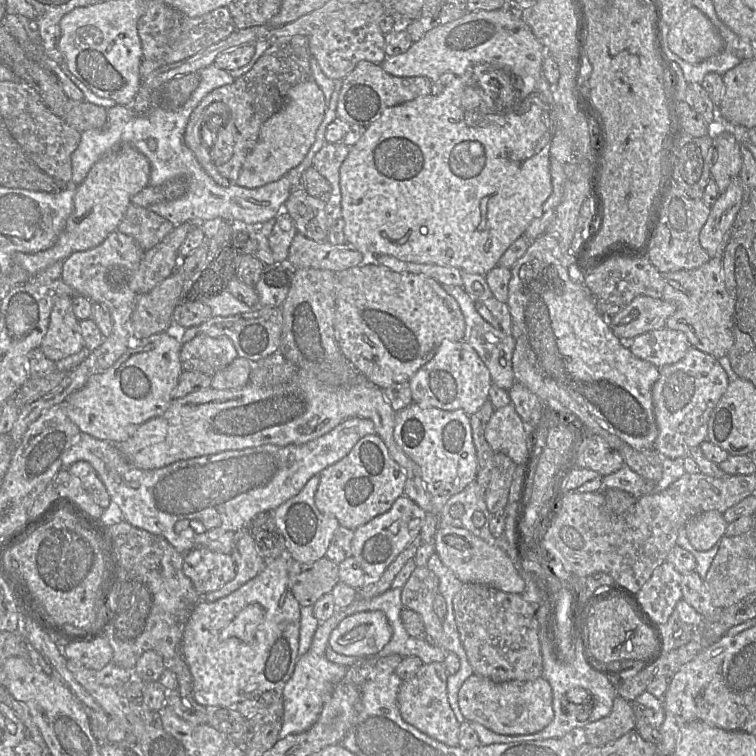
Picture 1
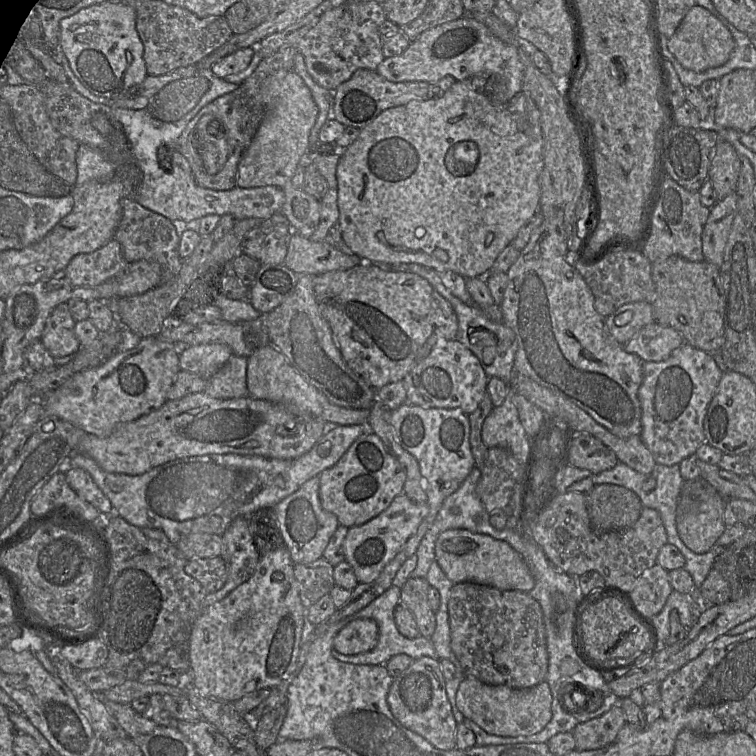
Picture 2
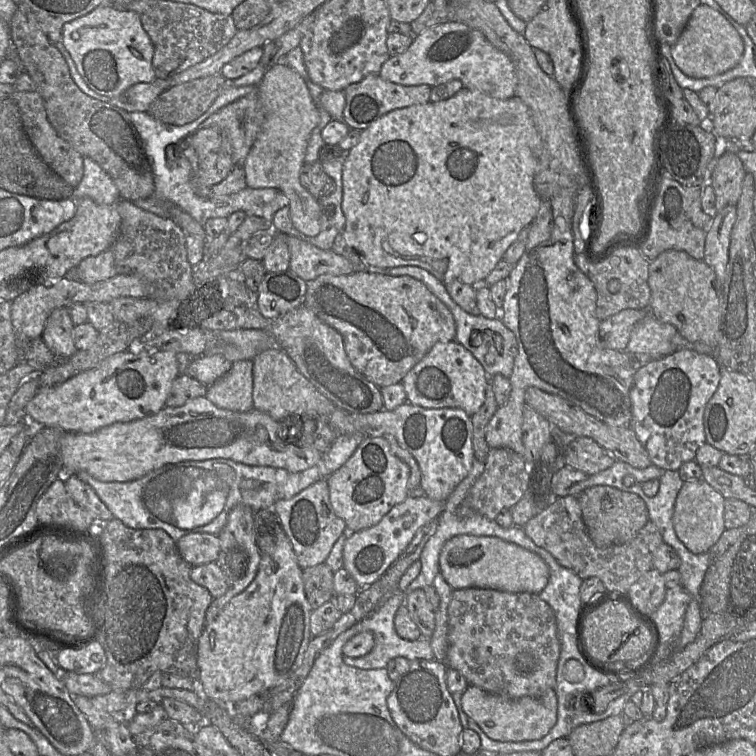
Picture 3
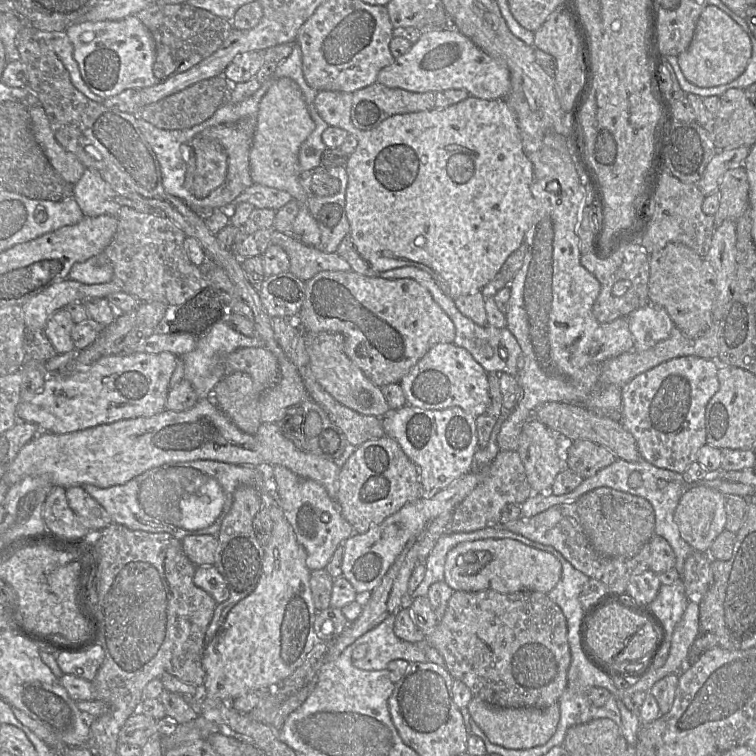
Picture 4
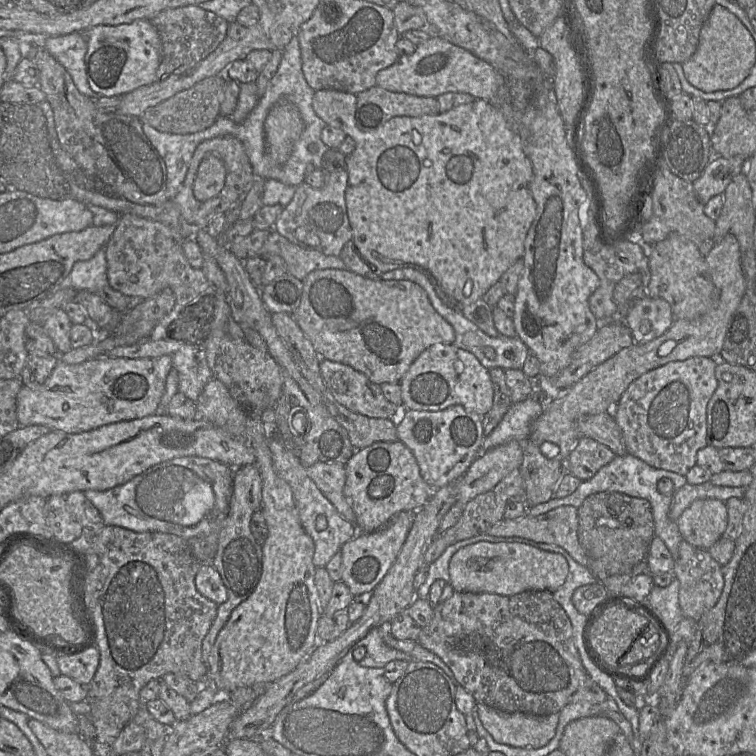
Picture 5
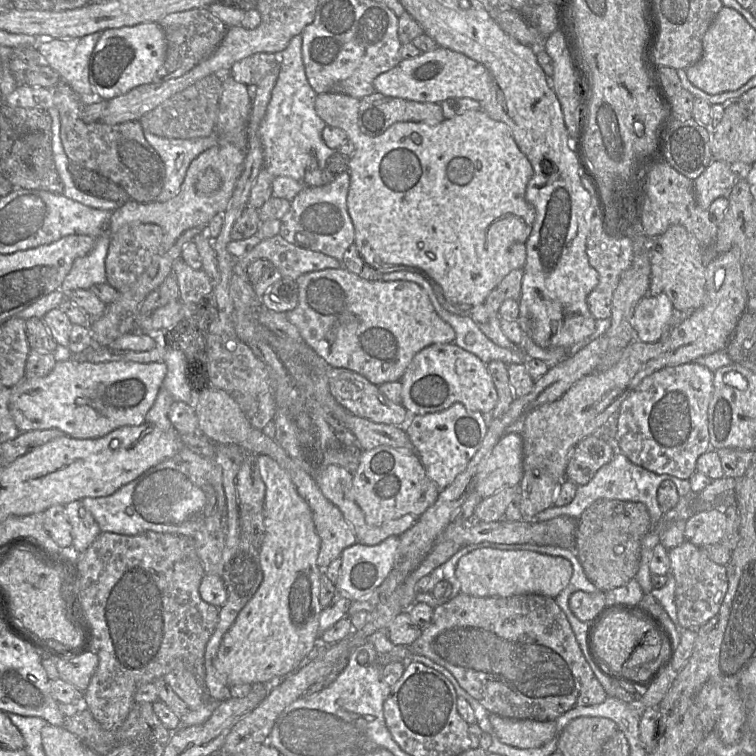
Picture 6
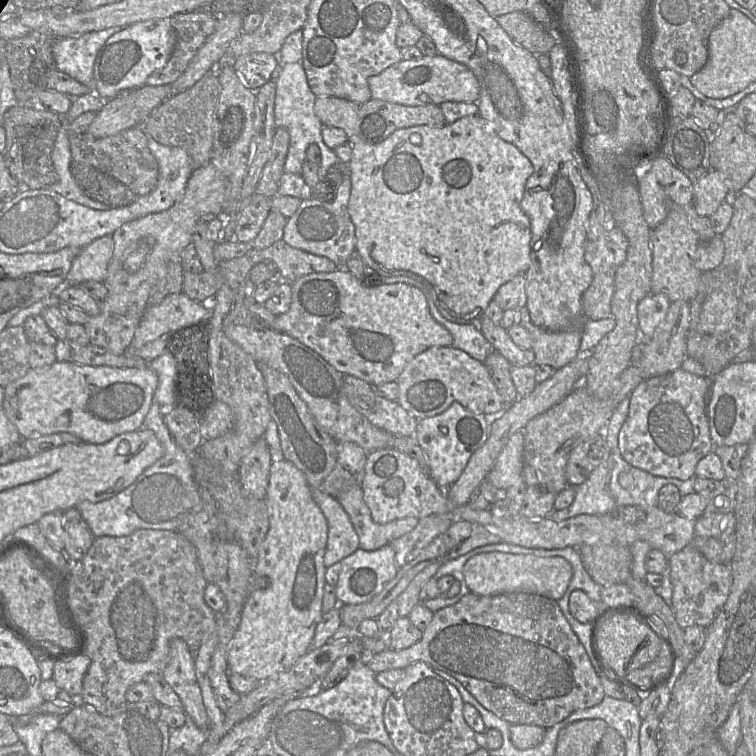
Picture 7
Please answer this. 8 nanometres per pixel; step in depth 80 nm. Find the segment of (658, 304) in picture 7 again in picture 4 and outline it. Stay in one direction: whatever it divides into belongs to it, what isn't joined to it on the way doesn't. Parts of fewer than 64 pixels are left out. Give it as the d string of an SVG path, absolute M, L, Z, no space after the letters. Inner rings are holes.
M651 303L633 311L627 319L637 351L647 350L667 339L675 326L664 308Z

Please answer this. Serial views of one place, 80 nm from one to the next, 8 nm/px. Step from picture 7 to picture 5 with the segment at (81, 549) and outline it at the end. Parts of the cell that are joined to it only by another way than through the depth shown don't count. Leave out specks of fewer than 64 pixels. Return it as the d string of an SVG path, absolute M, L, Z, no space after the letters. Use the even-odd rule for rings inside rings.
M75 491L65 496L68 510L82 526L82 535L92 538L99 533L105 523L98 509L81 491Z

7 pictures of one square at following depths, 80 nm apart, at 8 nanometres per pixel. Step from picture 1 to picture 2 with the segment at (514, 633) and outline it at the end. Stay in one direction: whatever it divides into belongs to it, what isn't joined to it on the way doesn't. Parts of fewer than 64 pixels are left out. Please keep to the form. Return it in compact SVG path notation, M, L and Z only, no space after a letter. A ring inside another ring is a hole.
M475 583L454 584L448 601L451 650L466 677L474 677L489 685L527 688L546 680L548 651L542 608L529 592L499 590Z

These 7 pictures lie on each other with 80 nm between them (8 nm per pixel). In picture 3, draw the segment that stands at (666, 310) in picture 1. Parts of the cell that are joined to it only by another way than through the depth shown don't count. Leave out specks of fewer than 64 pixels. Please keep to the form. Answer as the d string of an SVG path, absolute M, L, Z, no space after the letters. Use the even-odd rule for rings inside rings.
M624 309L602 320L599 326L602 346L608 349L626 351L632 330L648 313L650 313L648 309Z

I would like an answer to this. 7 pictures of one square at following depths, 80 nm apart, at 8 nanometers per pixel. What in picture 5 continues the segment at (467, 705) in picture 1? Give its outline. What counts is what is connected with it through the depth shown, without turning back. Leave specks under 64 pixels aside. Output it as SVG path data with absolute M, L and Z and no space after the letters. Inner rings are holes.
M477 703L475 710L484 728L499 744L521 748L541 748L555 736L559 713L536 716L507 713Z

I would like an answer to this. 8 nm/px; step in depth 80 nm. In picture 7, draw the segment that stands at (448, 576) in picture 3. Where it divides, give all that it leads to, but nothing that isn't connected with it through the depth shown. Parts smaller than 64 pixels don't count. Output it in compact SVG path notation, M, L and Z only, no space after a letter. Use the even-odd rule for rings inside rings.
M487 552L472 556L463 567L470 593L492 596L506 593L532 593L558 601L572 578L572 567L562 557L539 557L531 554Z

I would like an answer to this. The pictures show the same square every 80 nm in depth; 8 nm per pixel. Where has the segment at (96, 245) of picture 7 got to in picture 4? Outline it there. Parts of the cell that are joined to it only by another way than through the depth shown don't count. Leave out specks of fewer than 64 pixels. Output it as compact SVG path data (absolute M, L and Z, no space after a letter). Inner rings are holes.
M104 253L85 262L75 263L67 279L87 285L103 284L113 280L113 267Z

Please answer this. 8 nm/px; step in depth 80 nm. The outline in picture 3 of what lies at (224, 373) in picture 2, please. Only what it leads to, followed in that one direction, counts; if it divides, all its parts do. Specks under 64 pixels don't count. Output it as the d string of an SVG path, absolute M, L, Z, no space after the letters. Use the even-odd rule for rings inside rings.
M252 360L234 362L224 376L207 388L206 397L222 409L235 412L254 409L252 367Z

